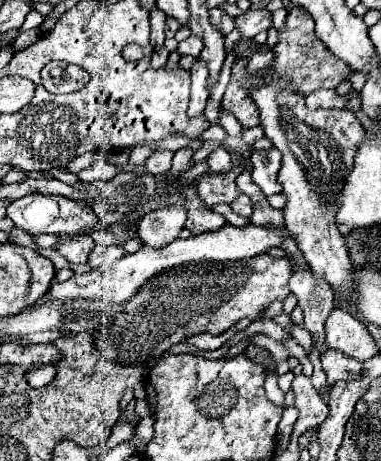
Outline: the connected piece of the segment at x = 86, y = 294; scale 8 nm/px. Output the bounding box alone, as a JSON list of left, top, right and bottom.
[35,223,293,307]

